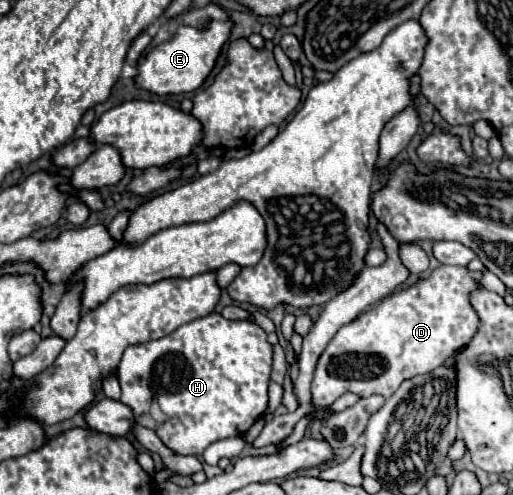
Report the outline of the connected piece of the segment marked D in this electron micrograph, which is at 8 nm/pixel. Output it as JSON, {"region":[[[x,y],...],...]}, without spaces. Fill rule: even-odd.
{"region":[[[439,266],[431,272],[429,278],[419,280],[409,290],[395,292],[393,296],[383,298],[367,312],[359,314],[353,322],[341,326],[317,362],[311,382],[313,406],[327,408],[345,392],[355,392],[361,398],[373,394],[389,398],[403,380],[415,378],[417,374],[429,374],[429,370],[451,362],[453,354],[461,350],[477,332],[477,314],[469,306],[469,292],[477,288],[479,278],[481,272],[469,272],[465,266]]]}

